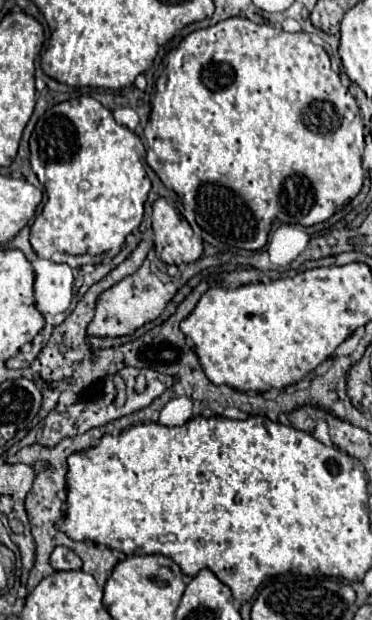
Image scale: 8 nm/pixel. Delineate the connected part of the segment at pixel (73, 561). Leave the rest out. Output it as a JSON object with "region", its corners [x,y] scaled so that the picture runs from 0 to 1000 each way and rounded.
{"region":[[[177,881],[145,884],[145,890],[134,897],[134,910],[140,910],[145,919],[215,919],[220,916],[215,897]]]}

